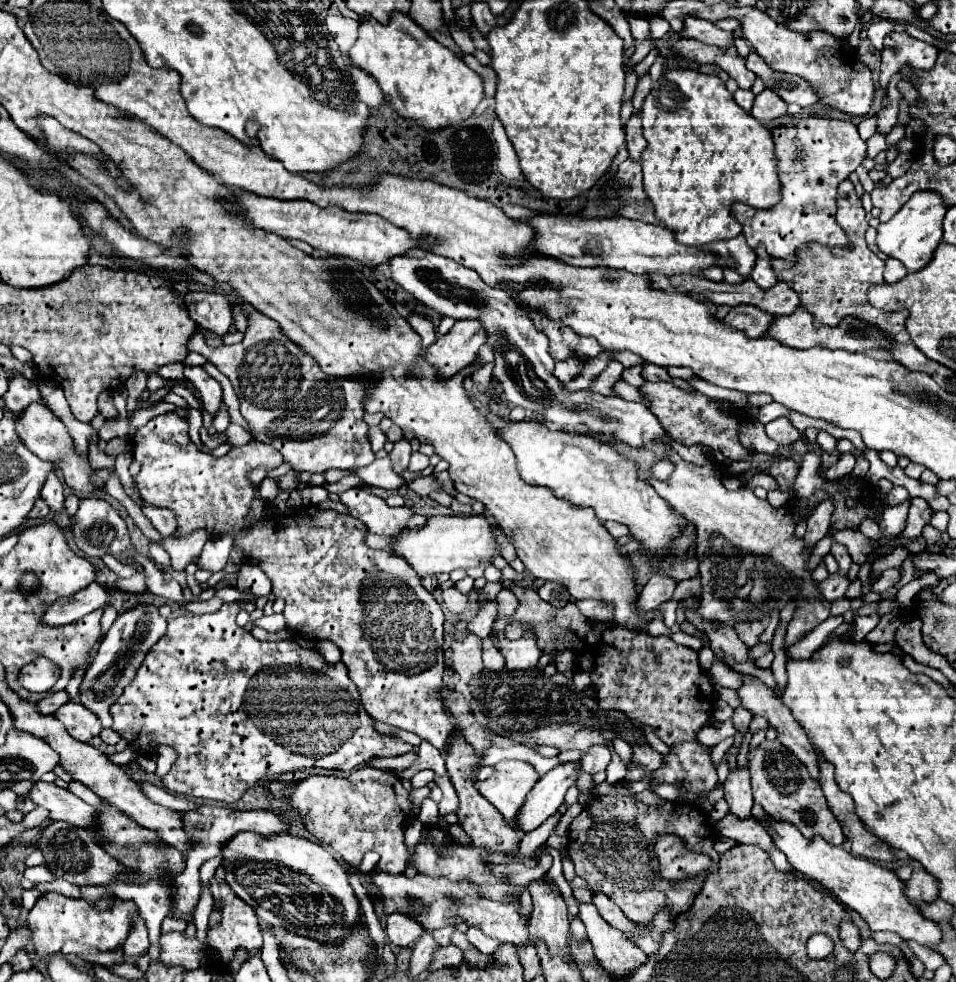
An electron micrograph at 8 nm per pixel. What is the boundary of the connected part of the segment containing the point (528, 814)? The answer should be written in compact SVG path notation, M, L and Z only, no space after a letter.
M560 764L546 776L542 776L526 796L526 802L518 810L518 816L514 816L514 826L524 834L536 830L548 816L552 816L560 808L566 790L574 784L578 774L580 764Z

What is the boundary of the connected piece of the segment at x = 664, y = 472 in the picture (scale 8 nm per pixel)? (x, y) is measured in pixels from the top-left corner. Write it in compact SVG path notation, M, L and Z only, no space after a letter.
M660 460L660 462L656 462L656 466L654 466L654 476L656 476L658 480L666 480L672 470L674 470L674 464L672 464L670 460Z

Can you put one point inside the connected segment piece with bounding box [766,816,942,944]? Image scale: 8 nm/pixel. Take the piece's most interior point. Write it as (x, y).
(875, 892)

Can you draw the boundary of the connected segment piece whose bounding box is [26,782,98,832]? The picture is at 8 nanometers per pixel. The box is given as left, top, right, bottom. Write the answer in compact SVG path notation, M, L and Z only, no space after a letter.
M36 782L26 798L32 798L36 806L44 806L50 812L52 820L62 820L76 828L94 832L92 824L94 824L94 816L98 816L98 810L82 802L72 792L58 788L56 784Z

